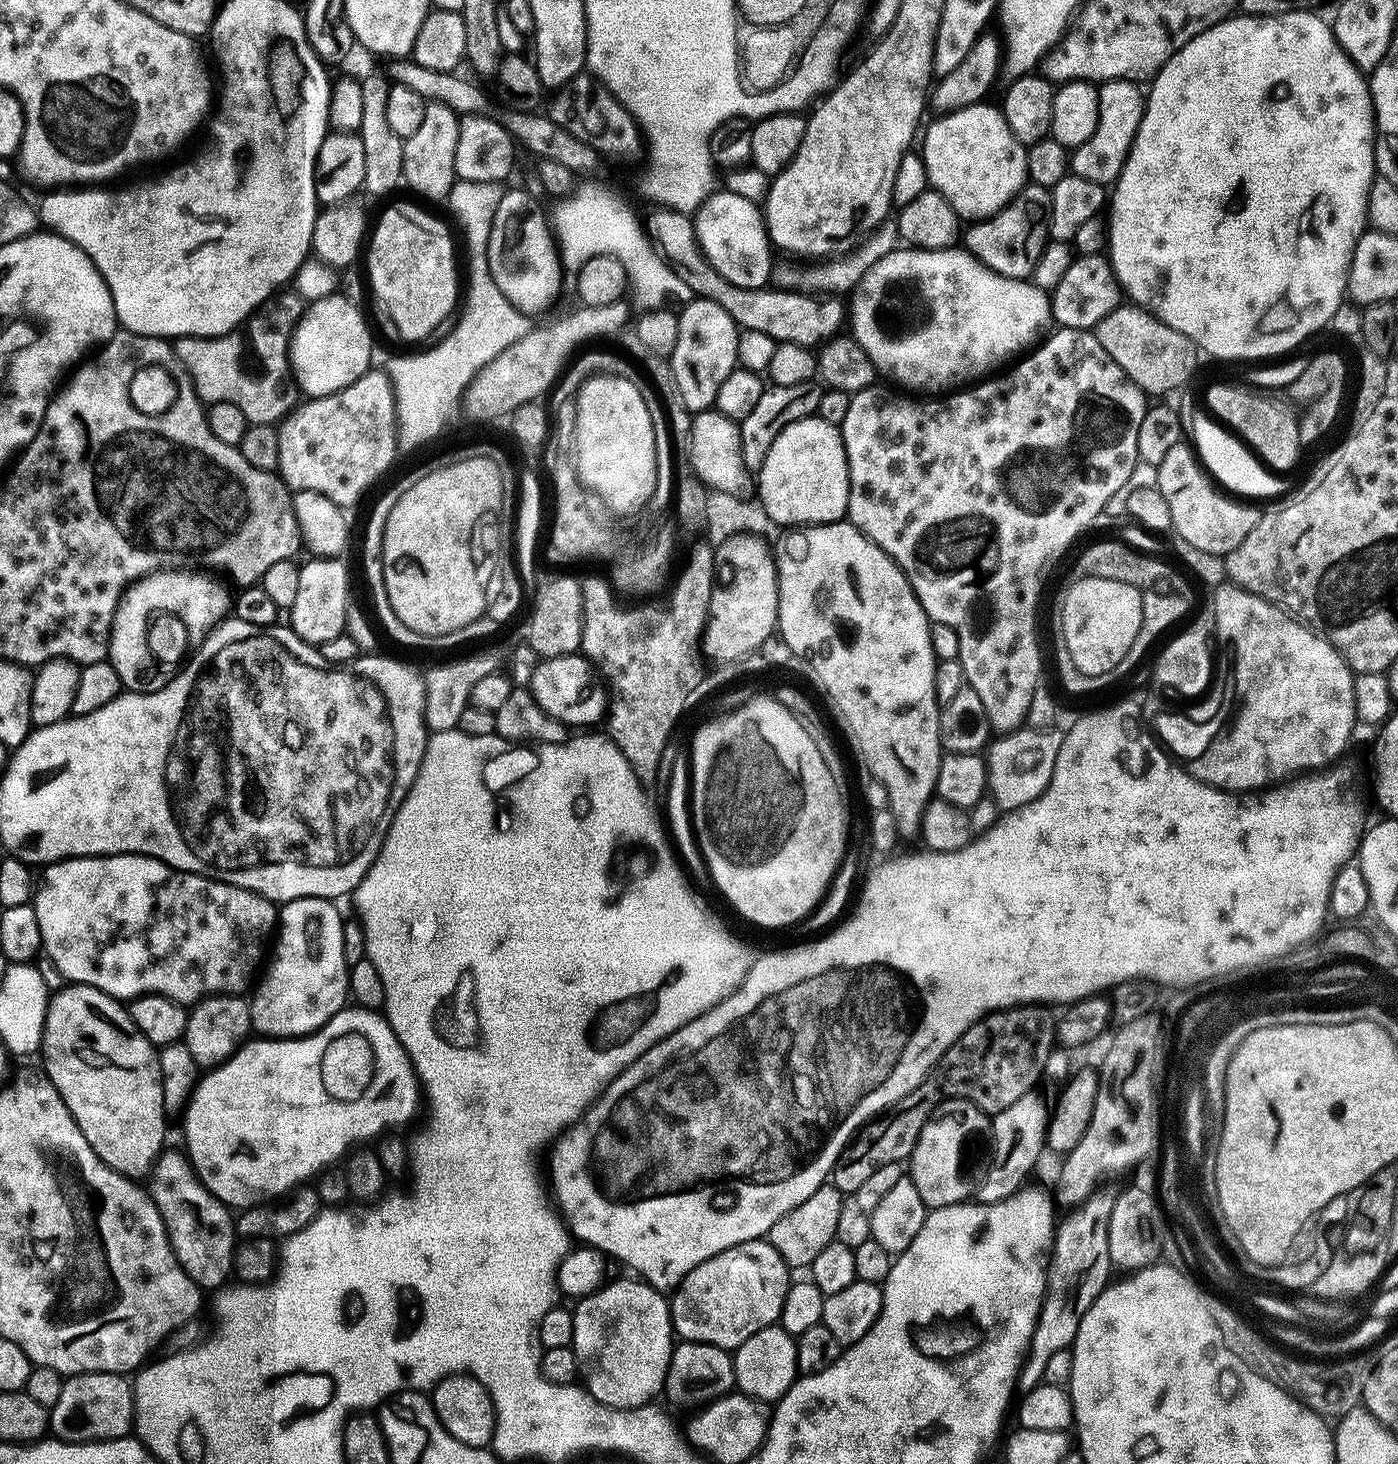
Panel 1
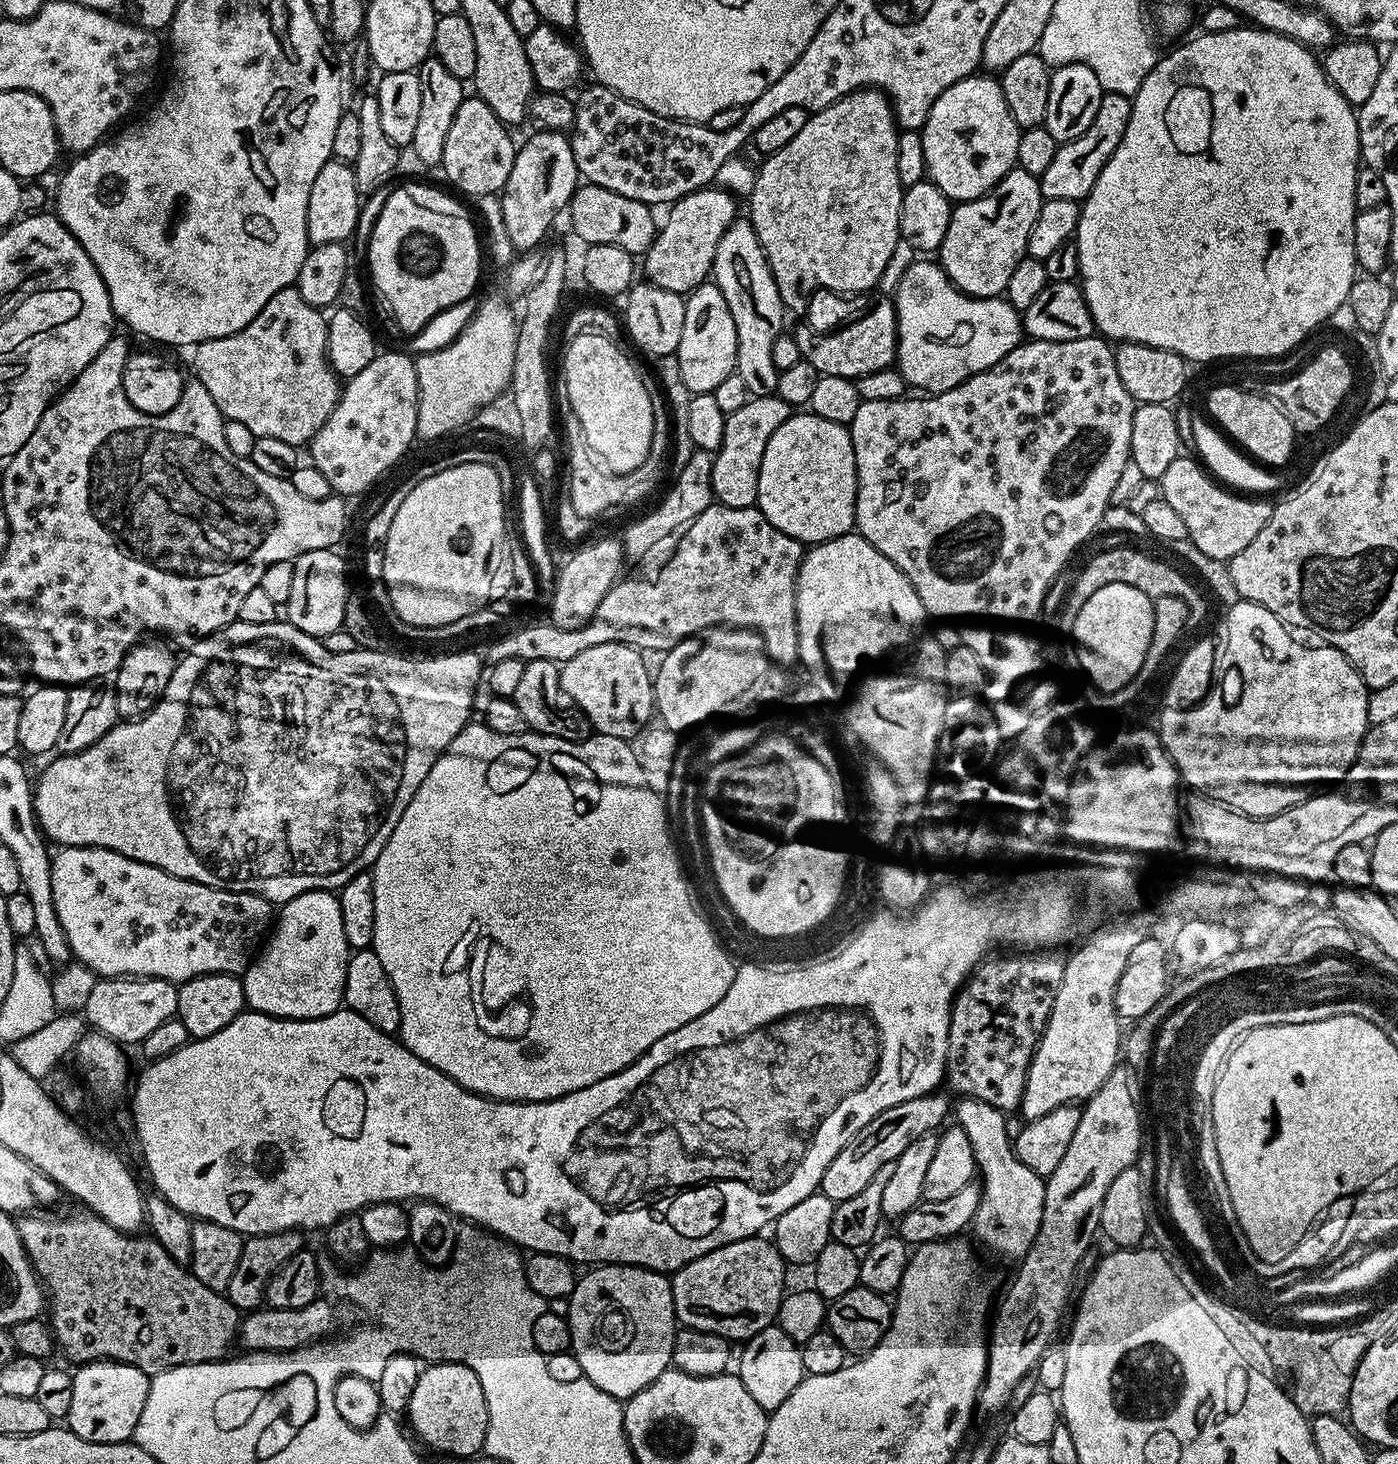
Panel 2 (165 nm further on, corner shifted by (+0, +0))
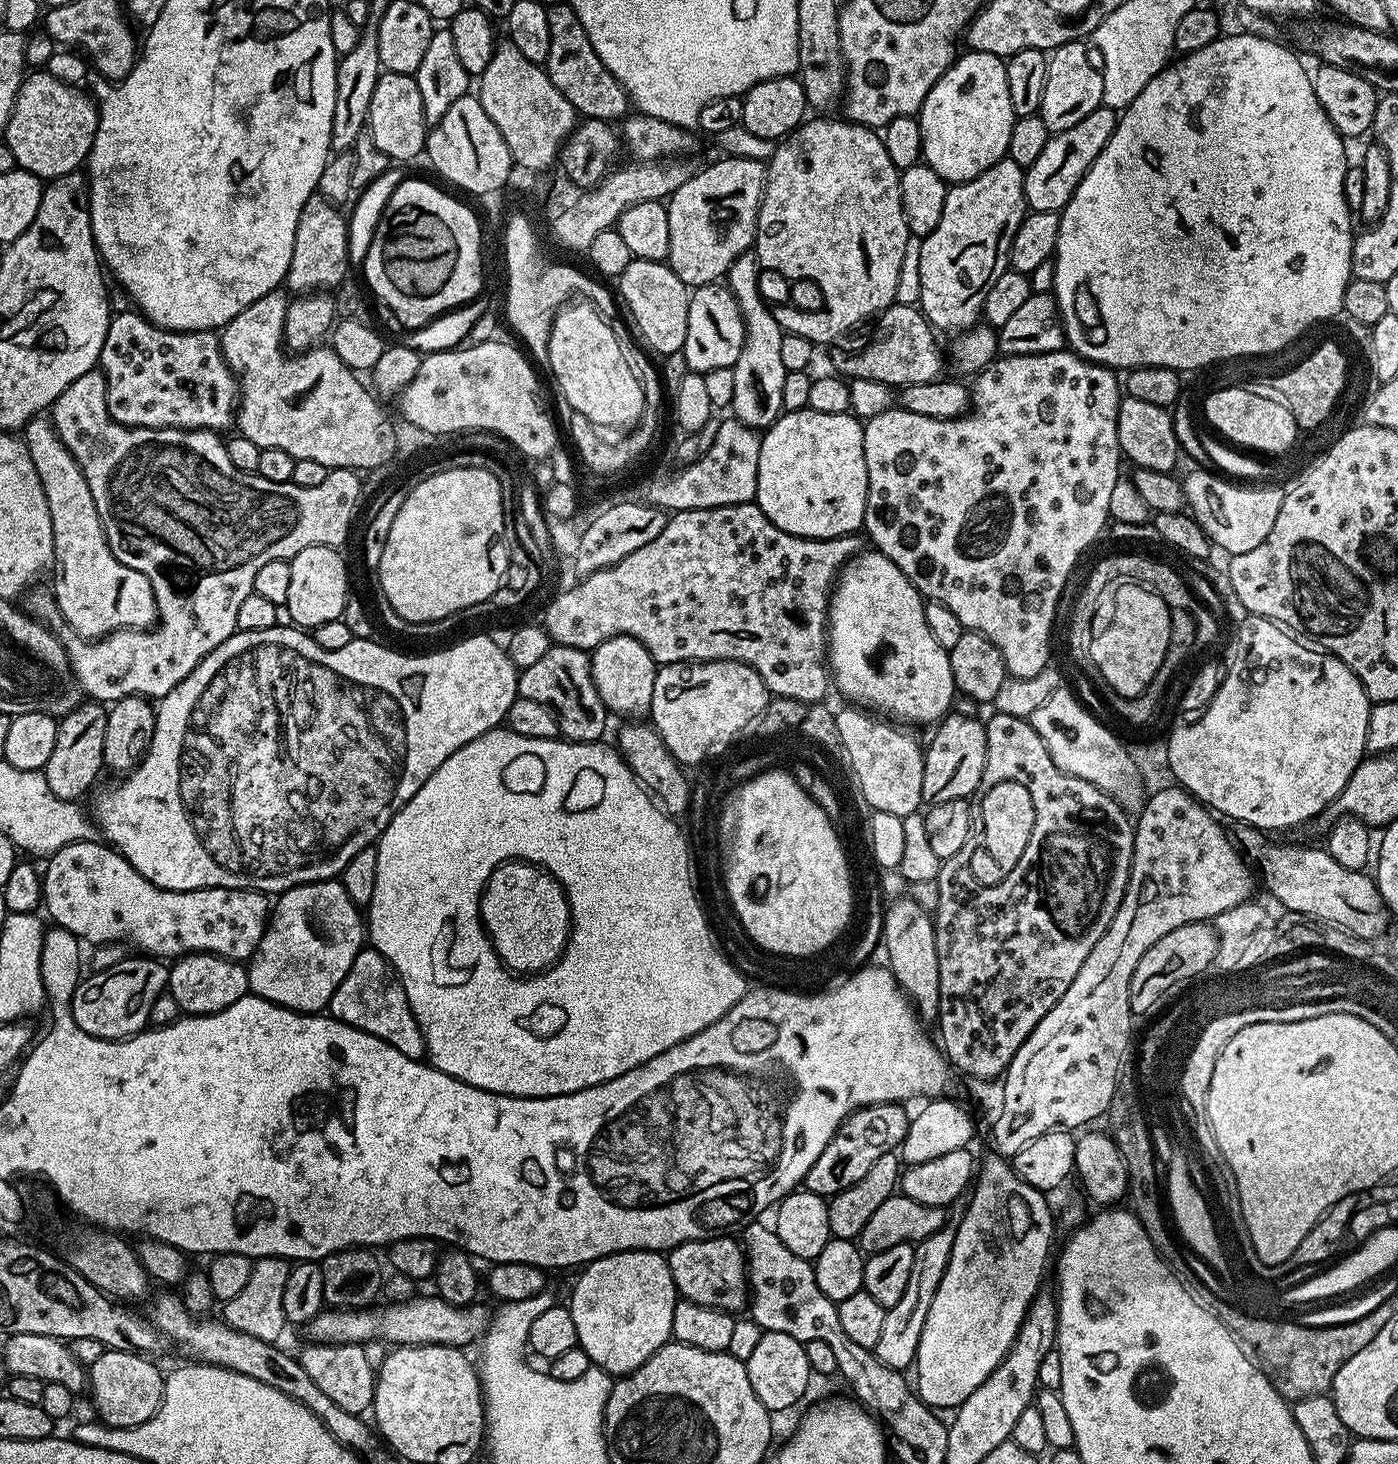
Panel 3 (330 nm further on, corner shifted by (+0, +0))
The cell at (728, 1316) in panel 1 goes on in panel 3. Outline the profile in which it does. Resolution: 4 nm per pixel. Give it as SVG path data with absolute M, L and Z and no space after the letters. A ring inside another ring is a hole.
M712 1234L703 1240L691 1240L671 1249L666 1256L668 1269L674 1278L677 1293L690 1302L698 1302L702 1306L721 1308L724 1312L739 1313L739 1308L749 1303L748 1269L744 1249L728 1237L728 1234Z

